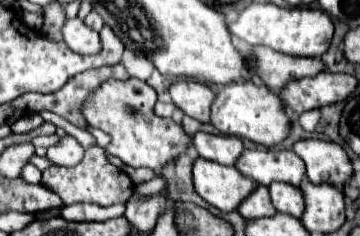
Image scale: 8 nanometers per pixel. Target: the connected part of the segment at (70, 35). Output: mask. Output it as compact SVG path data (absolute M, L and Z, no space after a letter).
M78 17L68 19L62 33L64 33L64 43L76 53L96 55L102 47L100 35L96 31L92 31L90 27L86 27L84 21L80 21Z

